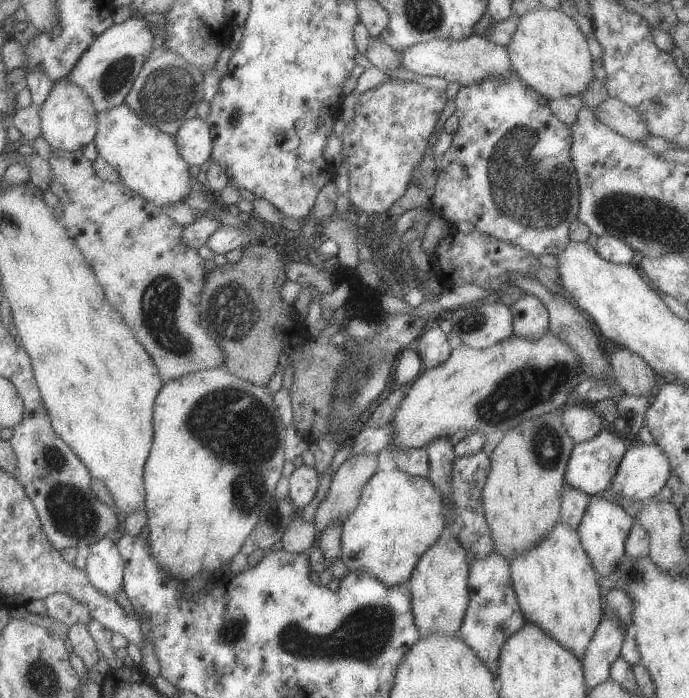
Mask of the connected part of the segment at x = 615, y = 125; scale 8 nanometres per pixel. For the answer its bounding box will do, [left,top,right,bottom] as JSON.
[593,97,650,141]

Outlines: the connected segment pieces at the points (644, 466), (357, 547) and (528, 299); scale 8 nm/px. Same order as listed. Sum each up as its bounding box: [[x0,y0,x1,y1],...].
[[610,441,672,503],[340,468,446,586],[510,294,550,340]]

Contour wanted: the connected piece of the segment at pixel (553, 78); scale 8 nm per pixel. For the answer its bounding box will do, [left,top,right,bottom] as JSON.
[507,8,595,101]

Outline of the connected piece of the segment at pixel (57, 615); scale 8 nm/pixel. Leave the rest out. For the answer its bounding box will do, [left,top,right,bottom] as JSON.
[44,593,92,626]

